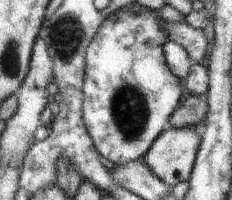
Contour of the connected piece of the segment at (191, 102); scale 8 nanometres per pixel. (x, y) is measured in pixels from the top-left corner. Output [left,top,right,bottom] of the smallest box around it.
[168,94,207,129]

